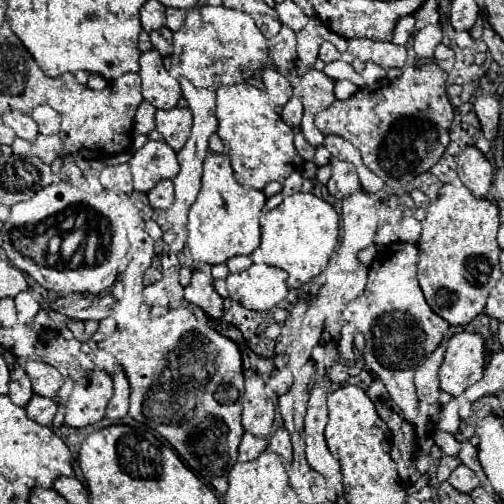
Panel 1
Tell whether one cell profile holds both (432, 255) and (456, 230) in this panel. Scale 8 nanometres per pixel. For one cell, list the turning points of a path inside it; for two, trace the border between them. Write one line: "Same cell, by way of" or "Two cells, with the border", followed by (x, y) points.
Same cell, by way of (441, 238)

